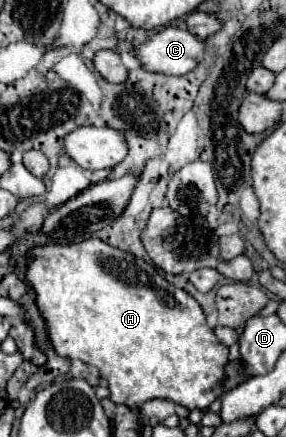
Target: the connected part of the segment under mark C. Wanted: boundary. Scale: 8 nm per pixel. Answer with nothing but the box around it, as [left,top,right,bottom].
[134,27,204,75]

